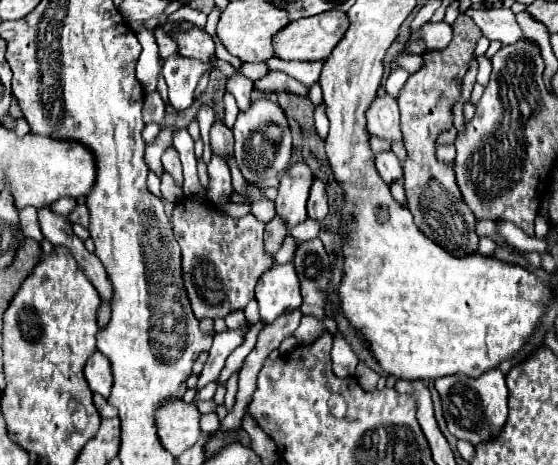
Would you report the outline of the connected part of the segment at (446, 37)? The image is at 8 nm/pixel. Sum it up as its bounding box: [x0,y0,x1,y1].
[408,20,452,51]

